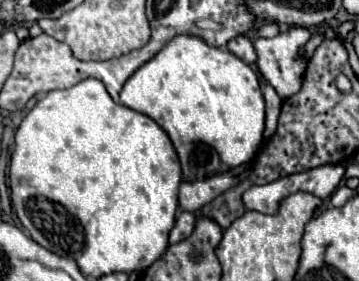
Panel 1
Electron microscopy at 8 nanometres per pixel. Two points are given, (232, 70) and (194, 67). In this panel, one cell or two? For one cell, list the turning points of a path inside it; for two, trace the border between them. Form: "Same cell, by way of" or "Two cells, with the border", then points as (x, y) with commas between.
Same cell, by way of (225, 73), (211, 67)

